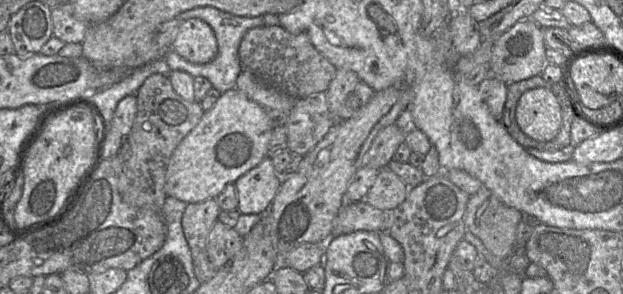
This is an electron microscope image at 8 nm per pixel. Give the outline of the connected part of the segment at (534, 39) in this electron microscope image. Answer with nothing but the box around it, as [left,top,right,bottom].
[491,19,547,84]

